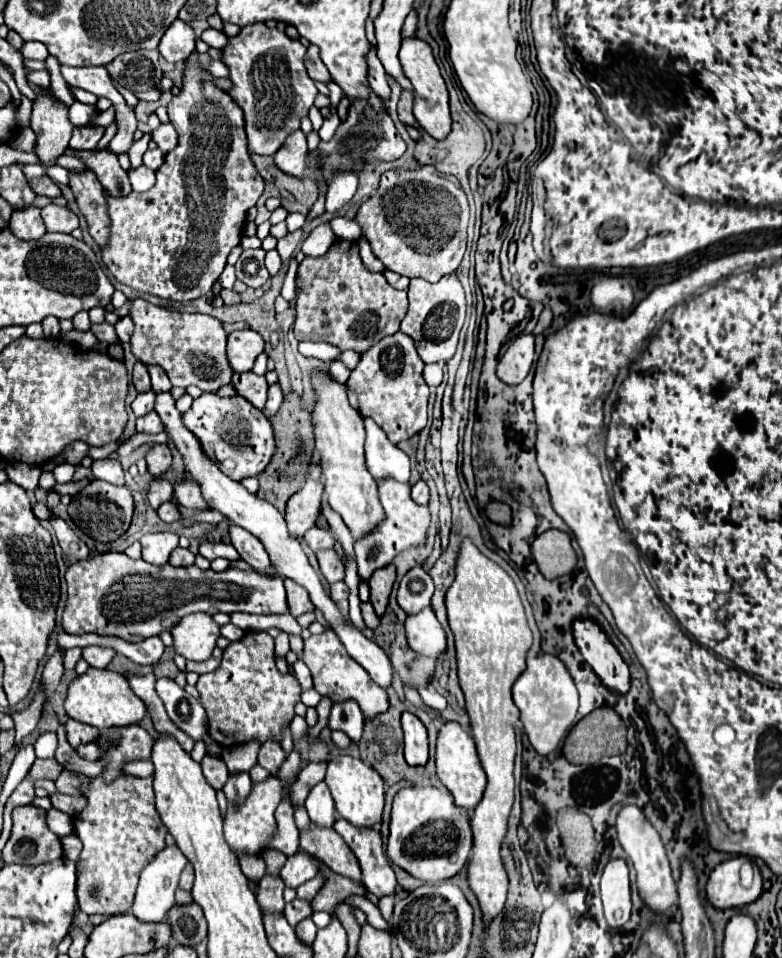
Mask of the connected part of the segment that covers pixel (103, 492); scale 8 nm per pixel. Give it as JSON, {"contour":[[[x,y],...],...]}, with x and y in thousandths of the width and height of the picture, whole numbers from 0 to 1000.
{"contour":[[[118,502],[113,508],[107,508],[102,515],[97,515],[87,527],[87,538],[92,544],[118,563],[130,565],[130,567],[143,567],[151,561],[156,561],[169,544],[171,535],[171,521],[169,515],[161,506],[148,508],[136,502]]]}

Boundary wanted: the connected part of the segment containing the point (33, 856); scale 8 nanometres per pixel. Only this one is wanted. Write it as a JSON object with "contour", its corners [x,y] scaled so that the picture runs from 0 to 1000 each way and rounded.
{"contour":[[[43,840],[18,842],[15,870],[3,888],[5,901],[51,903],[82,895],[77,874],[59,861],[59,847]]]}

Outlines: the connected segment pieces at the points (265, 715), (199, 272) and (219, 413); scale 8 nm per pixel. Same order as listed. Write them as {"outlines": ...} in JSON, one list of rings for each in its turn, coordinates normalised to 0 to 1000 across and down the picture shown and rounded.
{"outlines":[[[[320,659],[286,677],[284,692],[276,700],[256,705],[251,719],[266,746],[266,765],[286,780],[299,780],[320,771],[361,771],[361,757],[376,748],[376,736],[384,732],[384,713],[361,709],[350,692],[350,667],[340,659]]],[[[251,53],[240,59],[233,95],[215,108],[217,128],[228,137],[228,151],[202,174],[197,195],[187,201],[169,199],[161,206],[141,206],[133,201],[141,243],[136,256],[130,258],[130,272],[138,283],[148,289],[148,293],[179,306],[192,306],[230,316],[263,310],[271,304],[274,293],[289,279],[294,260],[309,249],[317,218],[327,214],[338,199],[338,187],[317,160],[309,112],[274,87],[271,76],[258,70],[253,57],[256,55]]],[[[258,410],[248,416],[240,431],[233,433],[235,444],[258,460],[261,471],[279,483],[281,492],[299,502],[332,496],[350,473],[350,454],[343,435],[320,423],[312,414],[279,414]]]]}

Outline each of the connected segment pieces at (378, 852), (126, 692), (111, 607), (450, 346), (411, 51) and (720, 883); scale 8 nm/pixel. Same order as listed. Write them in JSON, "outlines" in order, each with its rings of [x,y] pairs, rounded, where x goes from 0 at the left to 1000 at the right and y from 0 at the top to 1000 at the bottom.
{"outlines":[[[[440,855],[427,859],[427,865],[445,880],[463,907],[463,924],[481,936],[491,936],[506,930],[506,913],[496,895],[491,892],[491,880],[481,865],[453,863]]],[[[113,696],[113,700],[107,705],[97,705],[97,709],[90,711],[82,740],[84,740],[87,748],[92,748],[102,755],[125,759],[125,761],[179,755],[187,746],[184,732],[179,728],[174,728],[174,723],[166,719],[166,715],[156,703],[148,703],[141,698],[123,698],[123,696]]],[[[141,575],[120,584],[97,586],[84,596],[87,627],[79,644],[84,661],[148,663],[161,669],[215,659],[240,640],[368,640],[361,602],[335,602],[325,596],[258,596],[251,590],[220,592],[171,586],[161,577]]],[[[570,287],[560,295],[547,295],[542,291],[524,291],[522,300],[522,327],[512,339],[512,346],[532,356],[535,371],[542,379],[570,379],[581,373],[586,360],[586,348],[596,331],[596,310],[593,300],[583,287]]],[[[519,39],[514,43],[514,51],[512,51],[512,66],[514,66],[519,80],[524,82],[527,91],[529,91],[529,120],[532,120],[537,133],[542,137],[547,137],[555,145],[570,143],[578,135],[578,122],[575,122],[575,114],[573,114],[573,93],[570,93],[570,87],[558,68],[552,49],[535,39]]],[[[944,892],[913,905],[903,924],[903,934],[910,941],[910,945],[918,945],[921,949],[949,947],[972,936],[974,930],[972,909],[964,913],[964,922],[959,926],[951,926],[946,922],[946,905],[957,899],[959,899],[957,895]]]]}

